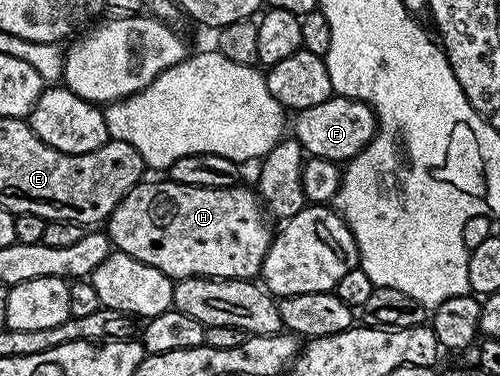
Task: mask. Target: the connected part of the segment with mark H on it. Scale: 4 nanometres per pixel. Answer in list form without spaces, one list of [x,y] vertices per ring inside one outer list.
[[[167,179],[161,181],[141,180],[140,184],[134,186],[123,199],[114,207],[114,211],[109,215],[106,222],[106,232],[108,240],[119,252],[126,255],[134,255],[134,259],[142,259],[142,263],[150,263],[150,267],[158,267],[158,271],[162,271],[173,279],[181,277],[207,277],[209,279],[252,279],[257,276],[262,267],[262,263],[266,259],[266,251],[272,245],[273,234],[268,233],[268,225],[264,222],[266,218],[265,210],[262,208],[262,202],[251,188],[244,189],[243,184],[231,185],[228,189],[211,189],[210,187],[190,187],[182,183],[174,183]]]

